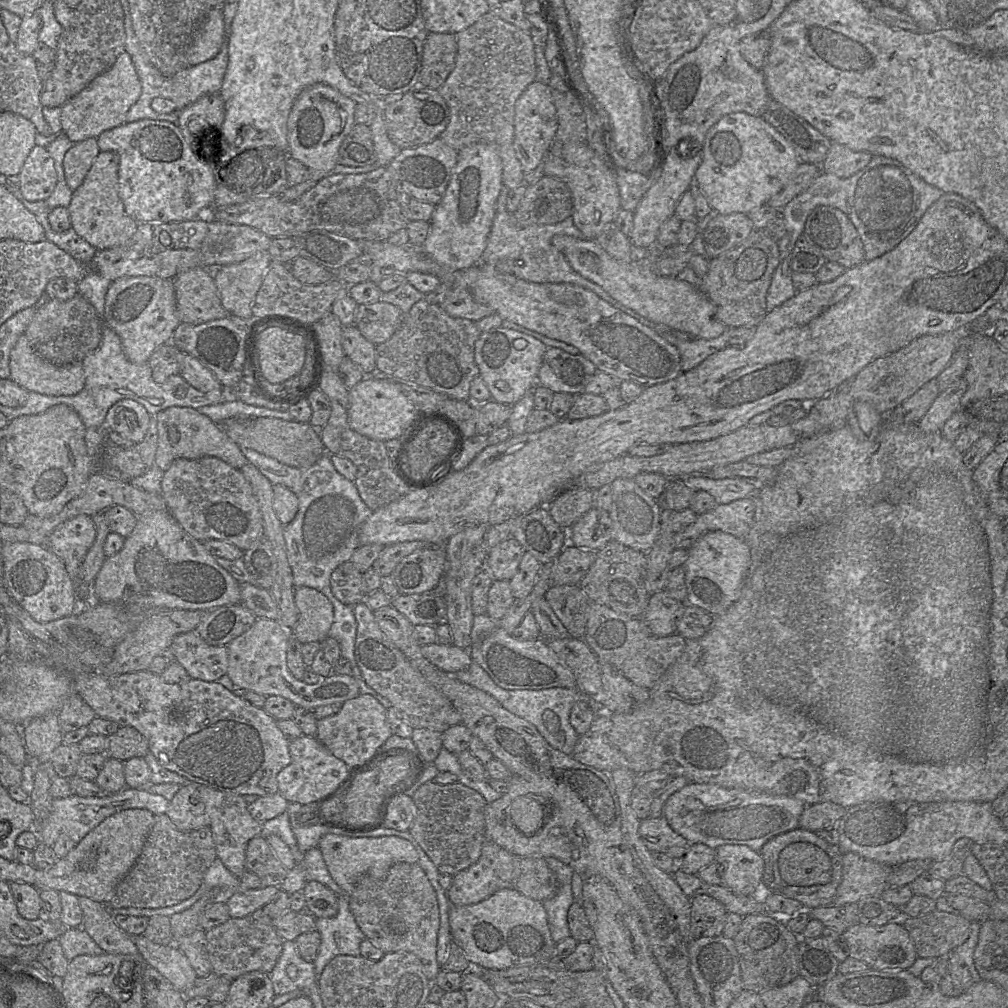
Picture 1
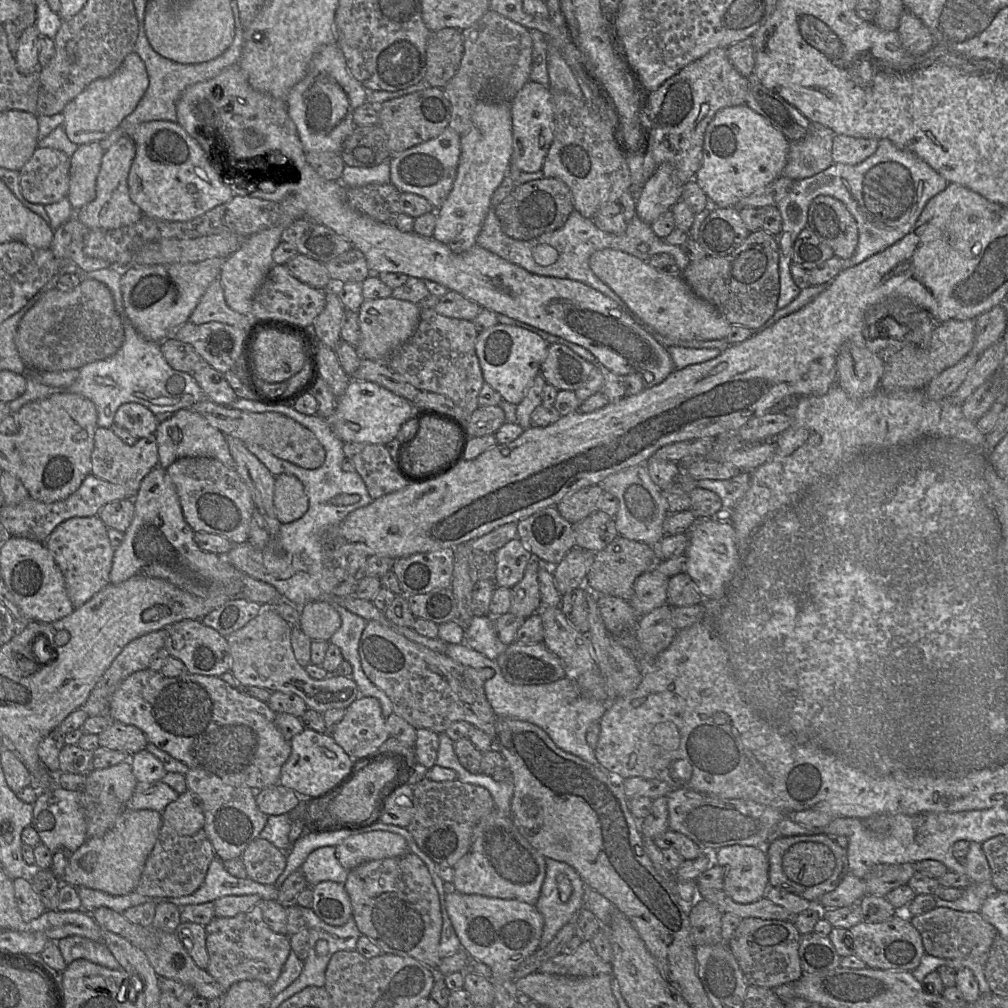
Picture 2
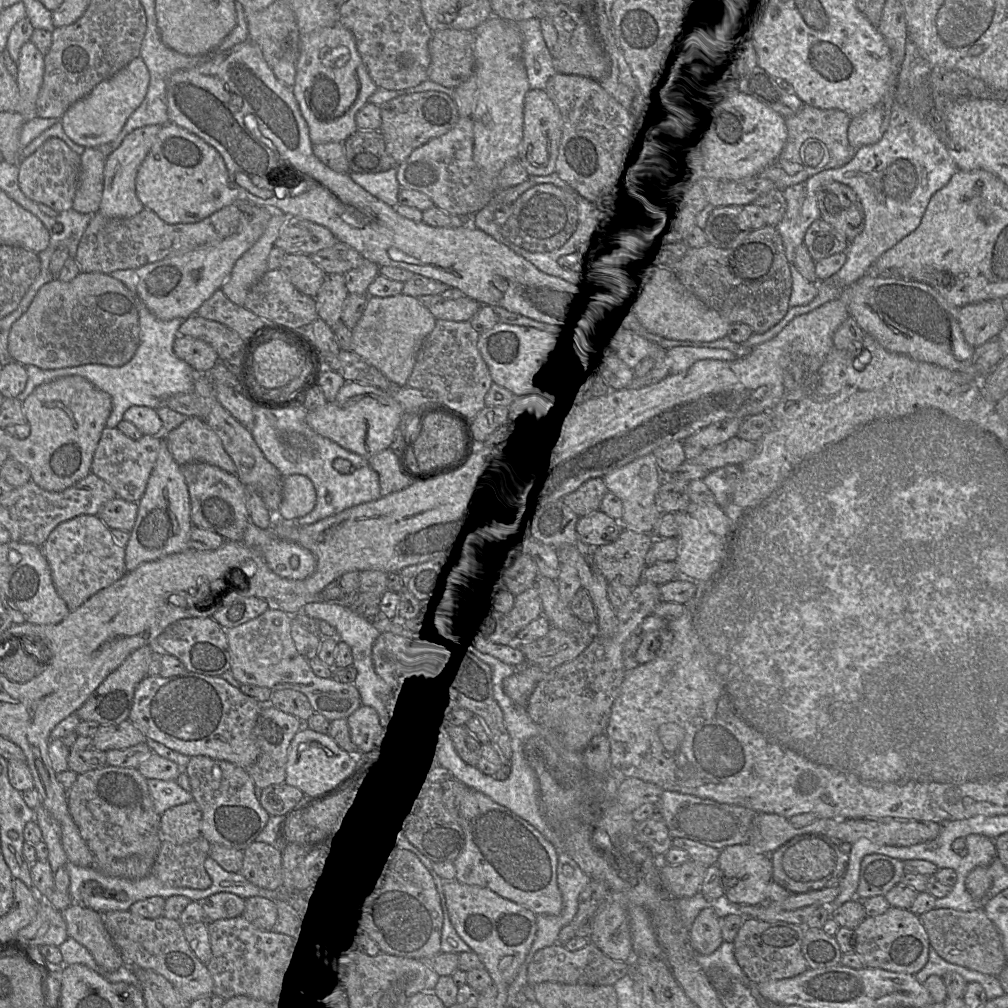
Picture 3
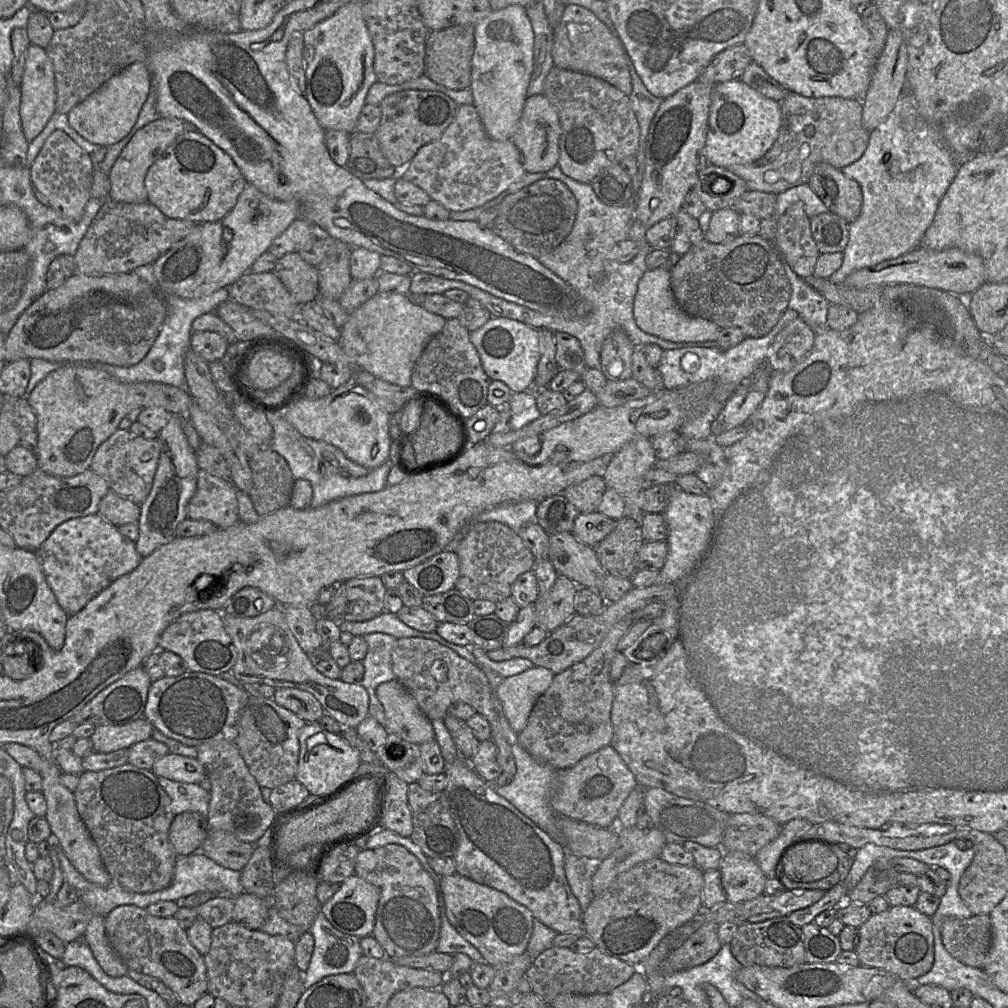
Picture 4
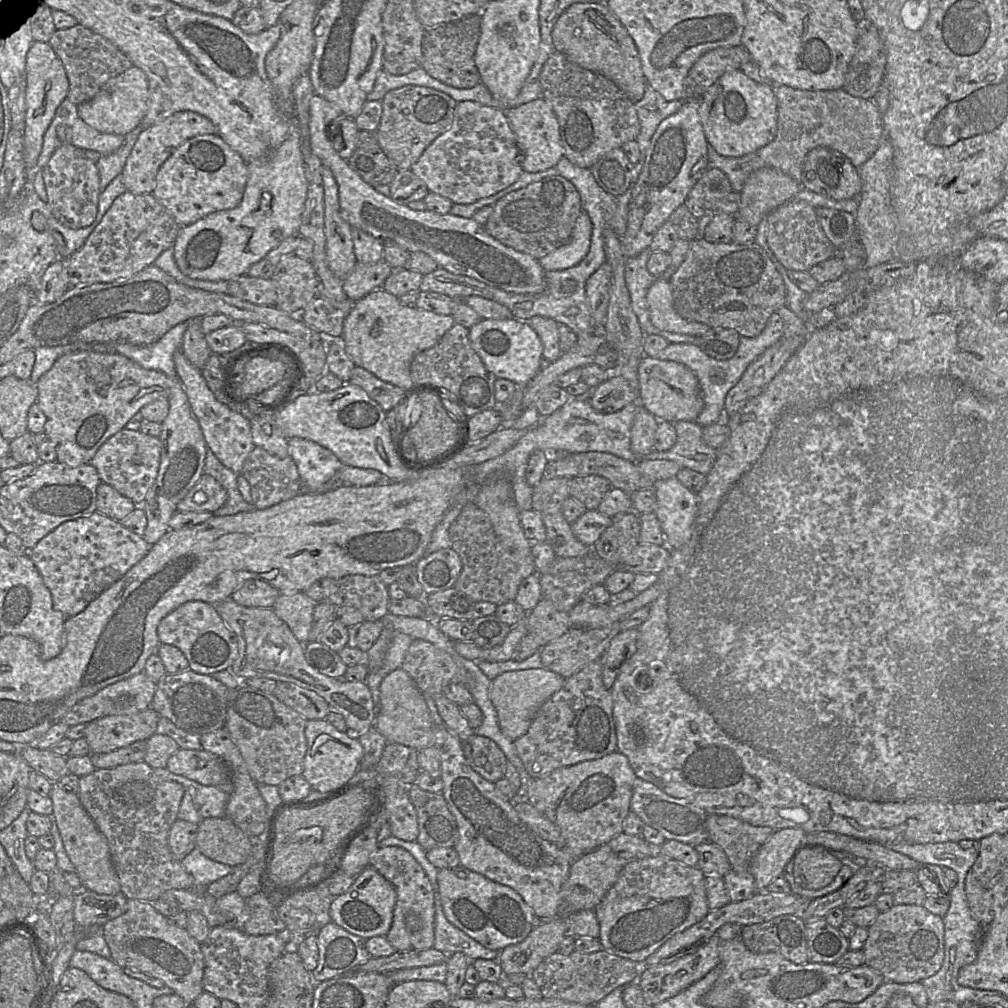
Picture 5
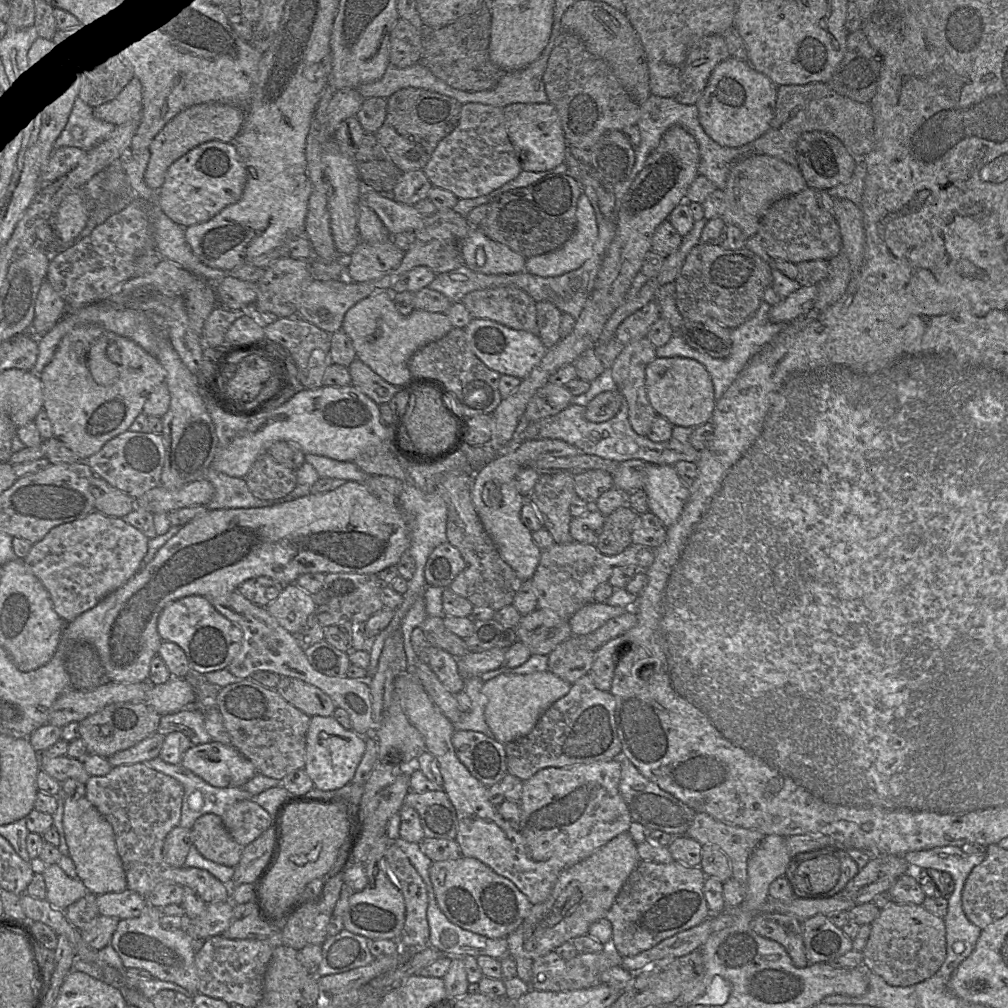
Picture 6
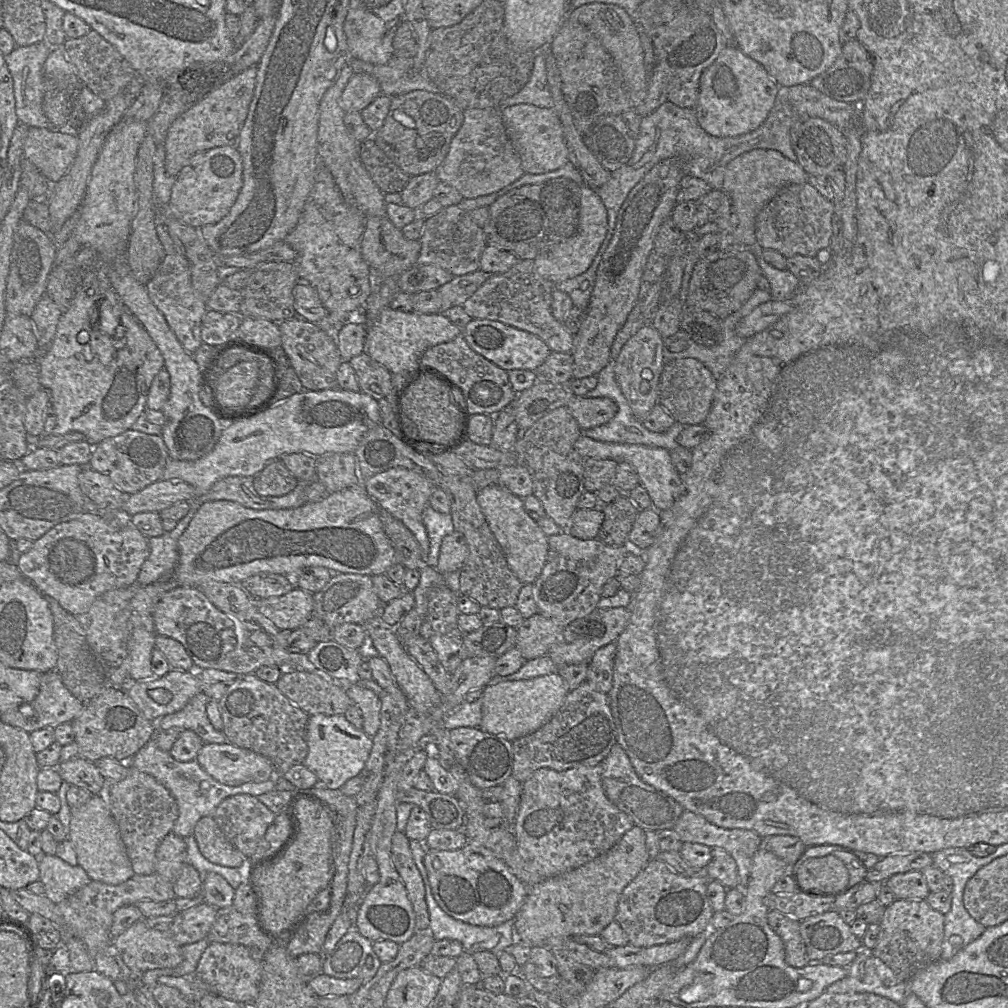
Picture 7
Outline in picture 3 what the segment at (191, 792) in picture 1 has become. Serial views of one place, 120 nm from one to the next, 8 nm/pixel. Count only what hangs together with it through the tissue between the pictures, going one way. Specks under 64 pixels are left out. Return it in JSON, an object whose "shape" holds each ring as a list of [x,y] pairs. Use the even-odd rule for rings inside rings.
{"shape":[[[195,800],[166,810],[160,818],[163,839],[186,844],[201,837],[202,812]]]}

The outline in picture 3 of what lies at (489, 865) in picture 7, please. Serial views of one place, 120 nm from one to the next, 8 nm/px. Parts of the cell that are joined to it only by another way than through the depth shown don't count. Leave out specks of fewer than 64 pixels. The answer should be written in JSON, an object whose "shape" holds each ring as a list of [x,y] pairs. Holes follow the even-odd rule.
{"shape":[[[457,880],[443,882],[450,922],[460,938],[481,959],[493,983],[509,986],[517,976],[534,941],[536,914],[494,891]]]}

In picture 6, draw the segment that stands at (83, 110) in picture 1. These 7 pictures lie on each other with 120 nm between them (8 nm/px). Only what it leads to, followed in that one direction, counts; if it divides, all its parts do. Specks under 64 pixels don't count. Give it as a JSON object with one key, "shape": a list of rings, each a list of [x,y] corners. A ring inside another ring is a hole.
{"shape":[[[133,77],[111,101],[93,108],[93,115],[105,122],[120,125],[138,120],[142,109],[142,85]]]}

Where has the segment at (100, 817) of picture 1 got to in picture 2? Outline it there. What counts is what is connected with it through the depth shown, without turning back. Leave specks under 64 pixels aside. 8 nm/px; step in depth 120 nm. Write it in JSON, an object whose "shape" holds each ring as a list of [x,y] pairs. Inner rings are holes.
{"shape":[[[161,780],[155,783],[138,782],[125,811],[154,810],[162,813],[179,794]],[[56,785],[41,791],[33,803],[33,822],[40,841],[54,854],[60,848],[74,853],[87,839],[87,821],[82,792],[68,791]]]}

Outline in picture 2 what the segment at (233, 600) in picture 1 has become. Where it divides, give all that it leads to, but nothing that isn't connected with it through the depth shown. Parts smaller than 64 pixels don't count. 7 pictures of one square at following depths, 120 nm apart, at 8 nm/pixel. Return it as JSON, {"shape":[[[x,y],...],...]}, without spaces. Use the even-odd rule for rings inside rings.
{"shape":[[[157,465],[140,483],[134,499],[134,517],[124,533],[122,544],[115,549],[112,567],[109,574],[109,584],[119,584],[127,579],[143,575],[147,577],[161,578],[169,581],[190,594],[206,598],[215,596],[224,590],[233,579],[242,581],[242,591],[239,597],[249,601],[257,602],[264,607],[273,606],[281,600],[286,600],[272,585],[256,580],[229,564],[223,556],[203,551],[194,540],[194,531],[186,522],[181,509],[179,497],[166,469]]]}

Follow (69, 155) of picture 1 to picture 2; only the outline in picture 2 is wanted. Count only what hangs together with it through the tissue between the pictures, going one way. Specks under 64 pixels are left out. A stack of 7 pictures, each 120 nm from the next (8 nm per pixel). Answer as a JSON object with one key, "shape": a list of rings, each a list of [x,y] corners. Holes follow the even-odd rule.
{"shape":[[[99,142],[79,145],[70,156],[68,200],[74,210],[81,209],[96,196],[96,179],[104,151]]]}

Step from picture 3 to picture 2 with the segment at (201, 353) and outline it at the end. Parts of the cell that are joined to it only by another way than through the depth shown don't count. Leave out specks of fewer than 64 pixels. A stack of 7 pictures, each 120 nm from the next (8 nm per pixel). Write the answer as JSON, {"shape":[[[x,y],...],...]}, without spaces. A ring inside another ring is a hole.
{"shape":[[[172,335],[161,342],[160,349],[168,364],[178,371],[193,373],[206,363],[192,345],[181,342]]]}

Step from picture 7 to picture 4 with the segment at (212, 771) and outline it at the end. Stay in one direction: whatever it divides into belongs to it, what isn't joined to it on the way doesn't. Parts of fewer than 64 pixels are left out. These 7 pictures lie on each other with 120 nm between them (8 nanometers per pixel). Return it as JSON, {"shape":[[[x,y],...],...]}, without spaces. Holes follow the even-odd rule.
{"shape":[[[168,753],[159,758],[152,767],[156,777],[184,783],[200,783],[206,779],[206,772],[196,758]]]}

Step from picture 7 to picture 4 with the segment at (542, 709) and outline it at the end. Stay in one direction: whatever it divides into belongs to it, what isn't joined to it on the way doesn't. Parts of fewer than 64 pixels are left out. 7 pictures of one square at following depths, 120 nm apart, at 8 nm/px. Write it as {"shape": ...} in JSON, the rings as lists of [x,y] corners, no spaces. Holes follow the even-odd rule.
{"shape":[[[533,667],[504,678],[496,691],[505,718],[519,733],[525,726],[538,698],[550,687],[555,674],[543,667]]]}

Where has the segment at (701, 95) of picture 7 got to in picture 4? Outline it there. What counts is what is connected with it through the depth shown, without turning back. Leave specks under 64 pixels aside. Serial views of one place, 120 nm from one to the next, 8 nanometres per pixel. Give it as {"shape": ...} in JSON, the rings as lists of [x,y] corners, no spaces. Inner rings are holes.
{"shape":[[[740,79],[717,83],[711,92],[705,155],[712,165],[729,168],[760,159],[776,141],[782,121],[780,102],[764,97]]]}

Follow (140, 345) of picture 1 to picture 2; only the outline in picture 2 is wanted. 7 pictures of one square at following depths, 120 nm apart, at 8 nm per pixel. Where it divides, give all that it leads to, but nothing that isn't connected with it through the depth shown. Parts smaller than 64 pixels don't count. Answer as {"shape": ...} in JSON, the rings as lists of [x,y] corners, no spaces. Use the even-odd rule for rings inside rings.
{"shape":[[[210,258],[196,263],[130,266],[122,269],[120,281],[127,317],[145,339],[161,343],[189,320],[209,285],[219,279],[226,258]]]}

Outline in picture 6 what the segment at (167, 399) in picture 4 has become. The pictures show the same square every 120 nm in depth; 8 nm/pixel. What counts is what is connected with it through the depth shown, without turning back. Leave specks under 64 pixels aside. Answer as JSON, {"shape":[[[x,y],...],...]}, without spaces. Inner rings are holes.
{"shape":[[[79,326],[68,332],[39,377],[42,382],[43,410],[52,423],[53,437],[73,451],[81,461],[127,431],[142,412],[150,394],[157,386],[166,383],[166,371],[156,357],[134,341],[99,326]]]}

